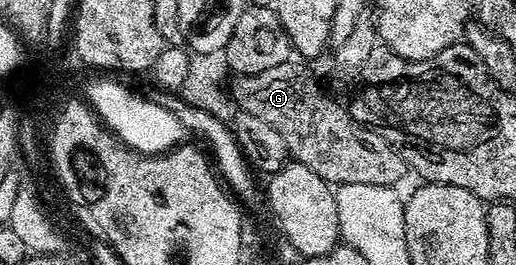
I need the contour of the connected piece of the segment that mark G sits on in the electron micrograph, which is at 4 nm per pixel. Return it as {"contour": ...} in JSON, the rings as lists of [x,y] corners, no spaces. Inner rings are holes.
{"contour":[[[296,62],[280,64],[271,70],[263,70],[263,74],[240,77],[236,82],[237,89],[233,88],[231,92],[236,107],[242,112],[255,114],[255,118],[263,118],[263,122],[271,122],[271,126],[283,134],[290,157],[315,170],[315,174],[330,186],[393,186],[407,172],[406,162],[393,149],[393,144],[354,120],[348,107],[332,100],[317,85],[316,78],[305,72],[303,65]]]}

